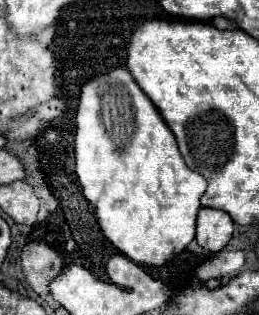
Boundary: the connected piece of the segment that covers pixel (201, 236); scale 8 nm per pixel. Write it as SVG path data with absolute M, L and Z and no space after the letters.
M200 208L196 220L196 240L210 252L220 252L234 232L234 222L224 210Z

